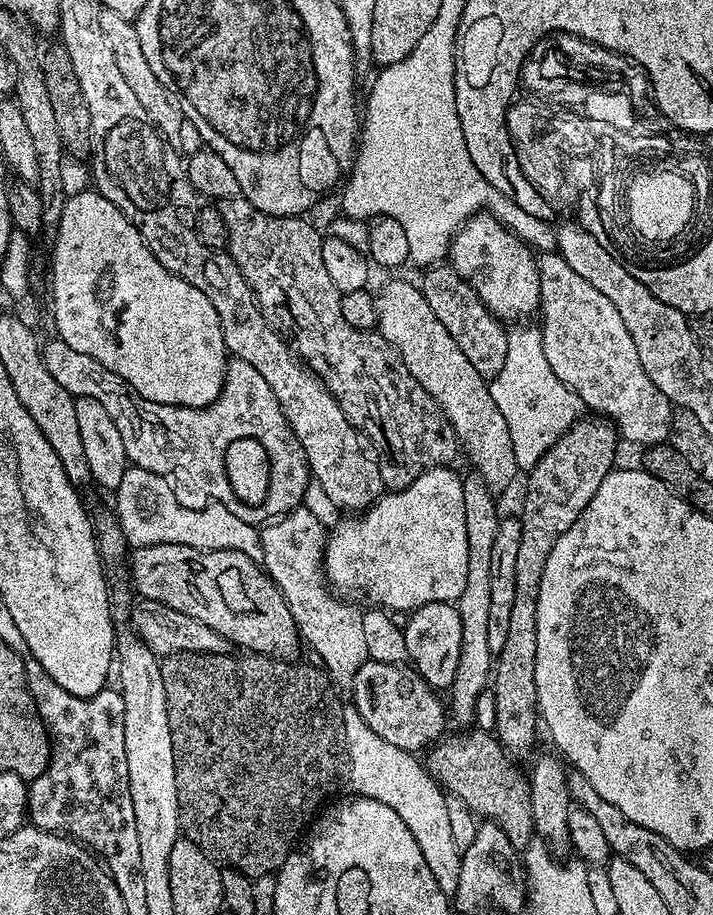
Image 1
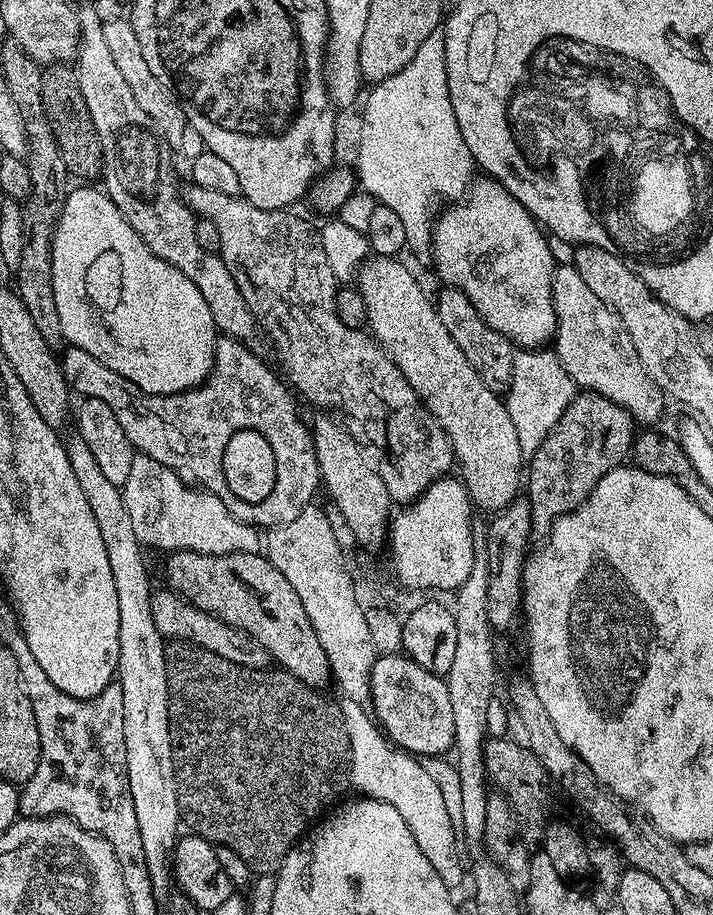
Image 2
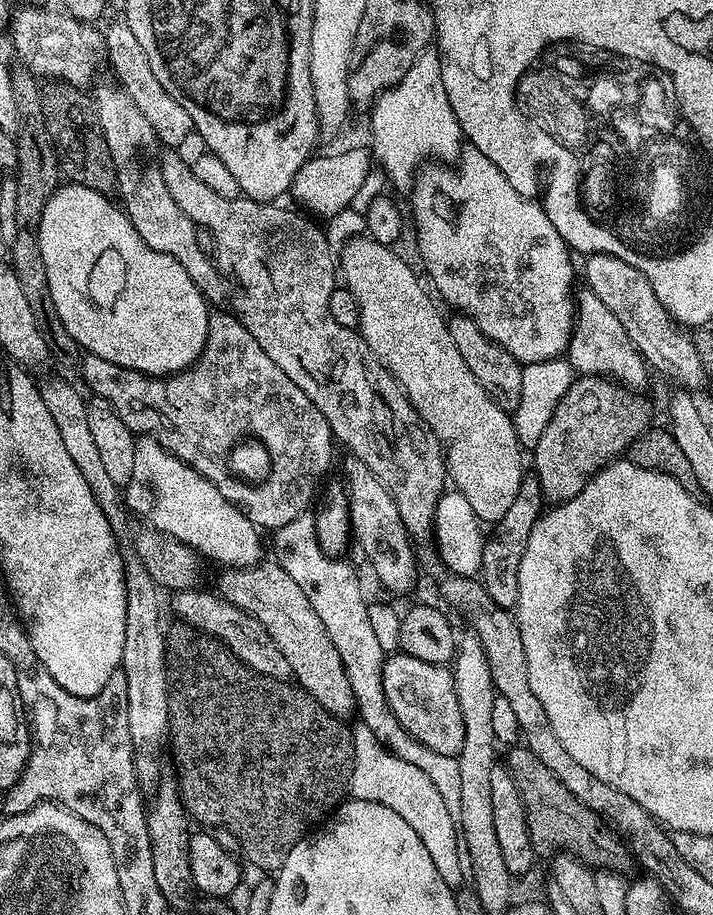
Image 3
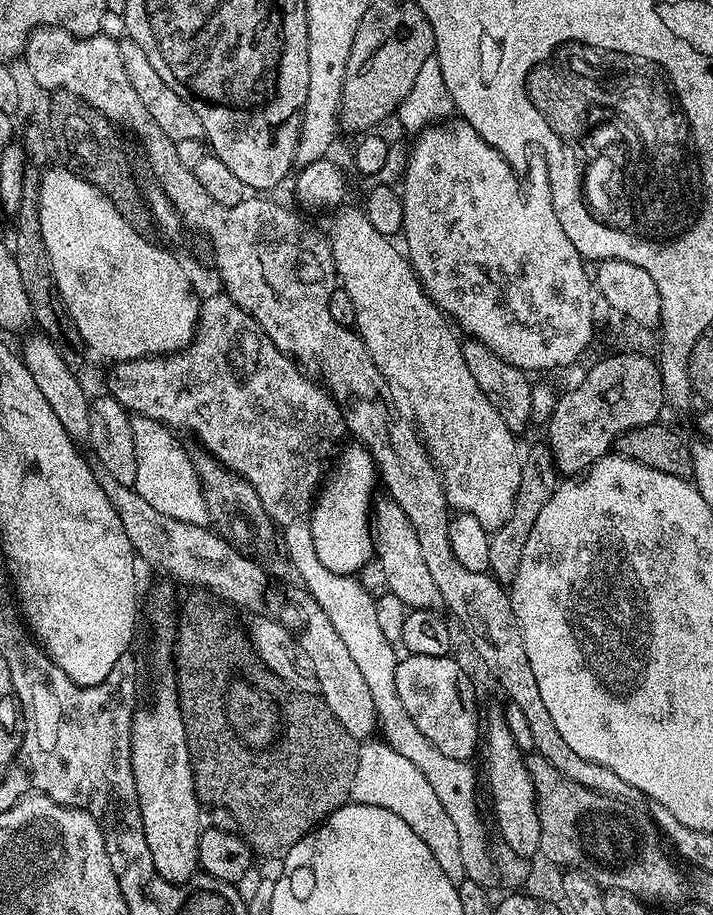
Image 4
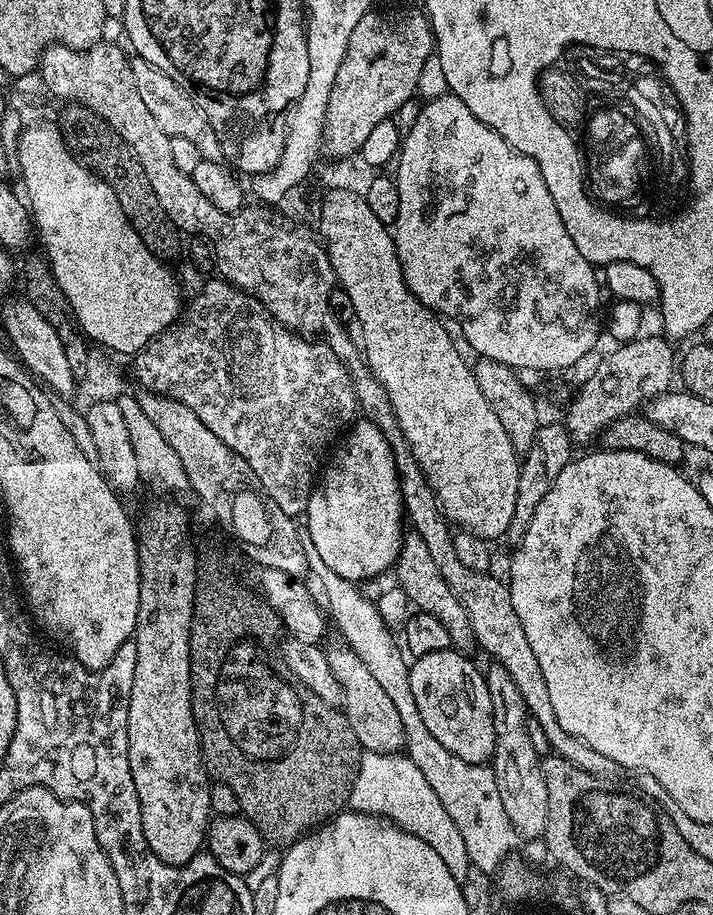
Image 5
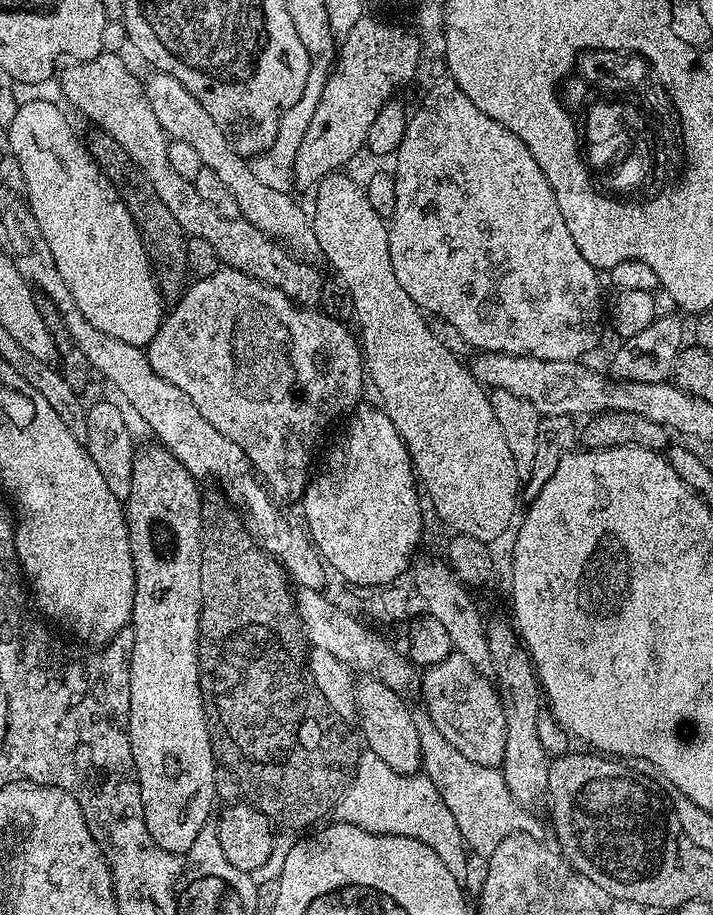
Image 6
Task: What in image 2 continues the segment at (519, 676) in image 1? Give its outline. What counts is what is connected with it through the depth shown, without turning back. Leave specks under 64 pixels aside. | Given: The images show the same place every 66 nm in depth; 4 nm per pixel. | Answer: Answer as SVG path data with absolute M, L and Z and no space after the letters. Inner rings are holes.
M596 392L577 394L526 464L526 498L530 502L533 537L548 536L554 521L586 502L594 486L612 468L621 467L629 459L637 435L638 425L625 408Z

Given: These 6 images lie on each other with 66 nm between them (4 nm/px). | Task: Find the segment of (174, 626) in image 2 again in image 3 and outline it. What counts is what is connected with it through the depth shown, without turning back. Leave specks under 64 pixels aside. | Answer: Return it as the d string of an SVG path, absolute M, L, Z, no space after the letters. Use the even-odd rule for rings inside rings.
M195 586L171 593L172 612L176 615L175 619L227 644L230 651L243 664L249 664L255 672L261 672L275 681L287 681L292 676L292 668L270 638L264 624L255 620L253 616L249 616L247 612L243 612L238 606L221 598L215 591L203 592L201 588Z

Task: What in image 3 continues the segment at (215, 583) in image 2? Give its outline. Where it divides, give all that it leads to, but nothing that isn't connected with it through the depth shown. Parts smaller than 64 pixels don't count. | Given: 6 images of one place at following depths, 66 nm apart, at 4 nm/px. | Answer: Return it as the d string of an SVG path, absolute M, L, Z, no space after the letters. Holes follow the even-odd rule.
M279 562L266 563L232 566L224 570L220 576L219 595L264 624L270 638L291 666L292 676L299 687L309 692L331 716L348 718L357 711L356 698L334 642L315 613L314 606L310 606L310 598L302 594L302 586L286 574Z

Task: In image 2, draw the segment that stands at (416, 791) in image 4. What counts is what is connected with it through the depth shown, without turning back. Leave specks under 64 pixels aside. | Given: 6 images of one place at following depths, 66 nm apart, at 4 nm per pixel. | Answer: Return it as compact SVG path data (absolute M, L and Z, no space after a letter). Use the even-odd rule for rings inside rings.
M349 723L348 737L352 747L351 787L357 788L361 797L394 806L394 810L402 814L406 826L410 826L410 834L414 834L430 866L438 870L438 878L442 878L449 890L456 890L464 878L466 880L466 868L460 865L460 852L456 849L458 828L454 816L446 810L445 799L437 783L430 778L423 763L411 752L396 747L375 723Z

